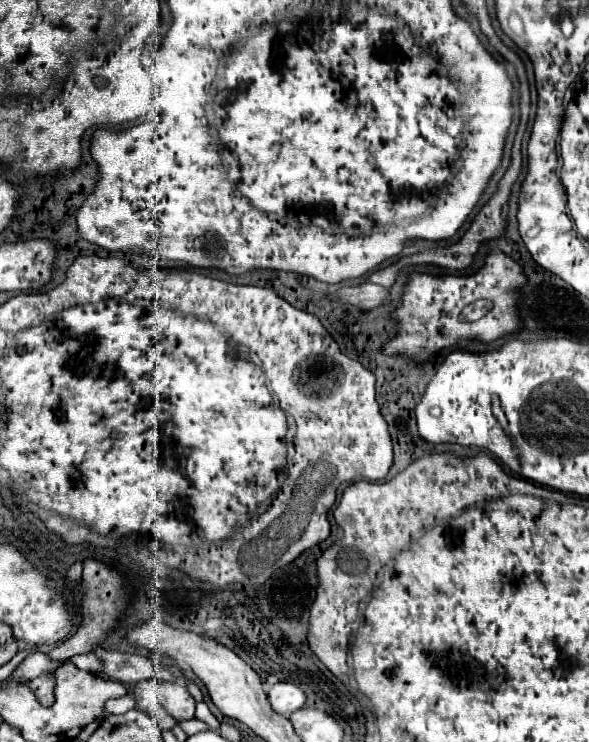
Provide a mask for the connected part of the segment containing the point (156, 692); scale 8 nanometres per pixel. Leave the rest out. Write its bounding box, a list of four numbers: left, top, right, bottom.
[131,680,195,722]

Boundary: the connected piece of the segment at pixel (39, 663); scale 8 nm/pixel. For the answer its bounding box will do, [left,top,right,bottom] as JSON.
[11,652,65,680]

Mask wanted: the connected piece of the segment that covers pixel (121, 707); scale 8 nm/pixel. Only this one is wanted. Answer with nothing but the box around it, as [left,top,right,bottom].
[105,694,135,714]

